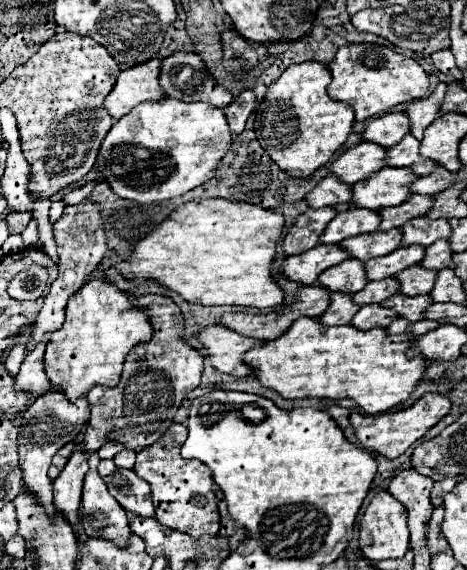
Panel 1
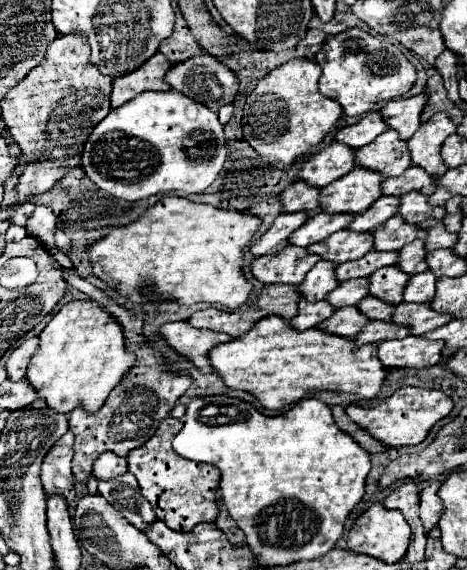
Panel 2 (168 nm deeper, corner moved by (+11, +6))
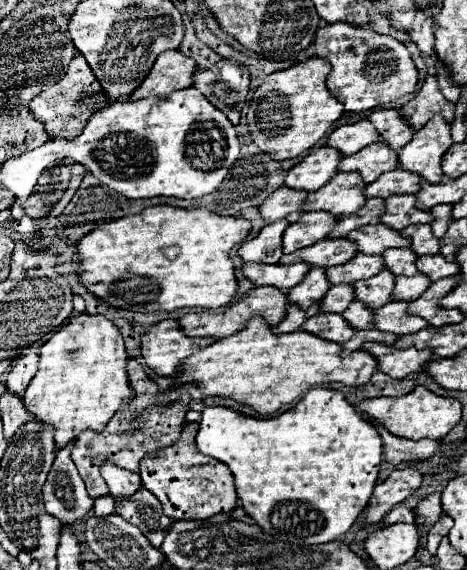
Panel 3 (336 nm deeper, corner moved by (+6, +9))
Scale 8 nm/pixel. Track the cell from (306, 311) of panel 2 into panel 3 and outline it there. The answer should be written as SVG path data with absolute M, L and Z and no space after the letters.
M289 306L285 318L273 328L273 334L283 334L283 332L297 332L301 324L307 320L307 310L299 310L297 306Z

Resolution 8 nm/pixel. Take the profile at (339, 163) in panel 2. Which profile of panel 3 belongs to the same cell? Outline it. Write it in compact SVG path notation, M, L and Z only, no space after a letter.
M329 146L315 148L311 154L307 154L301 162L297 162L289 174L285 176L285 186L293 190L305 190L305 192L315 192L329 178L337 174L337 164L341 160L341 154Z

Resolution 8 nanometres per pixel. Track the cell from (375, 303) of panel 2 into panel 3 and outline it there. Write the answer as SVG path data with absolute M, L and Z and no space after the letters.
M353 300L349 304L349 308L343 312L343 318L355 330L369 330L369 328L373 328L373 312L367 306L363 306L361 302L357 302L357 300Z

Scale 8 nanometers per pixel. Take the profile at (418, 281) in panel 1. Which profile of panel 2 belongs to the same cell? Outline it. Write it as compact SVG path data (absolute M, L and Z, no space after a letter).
M384 267L370 275L370 293L380 297L382 301L398 305L402 301L402 293L410 275L398 267Z

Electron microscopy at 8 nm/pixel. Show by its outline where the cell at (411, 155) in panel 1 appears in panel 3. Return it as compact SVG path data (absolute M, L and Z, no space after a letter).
M381 140L365 146L353 156L341 158L337 166L339 172L359 172L365 184L371 184L383 172L389 172L393 168L397 168L397 152L391 146L385 146Z

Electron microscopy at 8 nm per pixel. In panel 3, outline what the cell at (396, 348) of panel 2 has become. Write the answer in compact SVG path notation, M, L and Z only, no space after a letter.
M365 342L361 346L361 350L375 356L375 360L379 364L379 372L383 372L395 380L403 380L405 376L419 372L421 366L431 358L429 350L417 350L417 348L397 350L393 346L385 346L385 344L377 344L377 342Z

